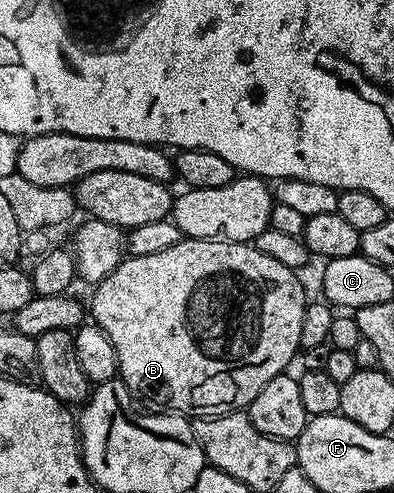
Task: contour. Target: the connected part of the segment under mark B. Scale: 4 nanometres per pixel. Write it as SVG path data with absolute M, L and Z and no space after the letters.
M183 238L168 250L159 250L159 254L129 256L122 260L114 272L107 274L107 278L103 278L103 282L92 289L91 320L92 323L99 325L103 334L107 334L107 338L111 338L111 346L115 346L117 355L119 379L129 387L130 393L150 400L154 404L152 406L154 409L180 414L186 418L226 416L228 412L248 409L255 394L259 394L259 390L263 390L263 386L267 386L271 378L282 375L288 369L285 367L298 355L307 297L304 286L297 281L297 276L298 273L294 269L283 266L283 262L275 262L275 258L267 258L267 254L263 254L252 243L233 244L230 240Z

